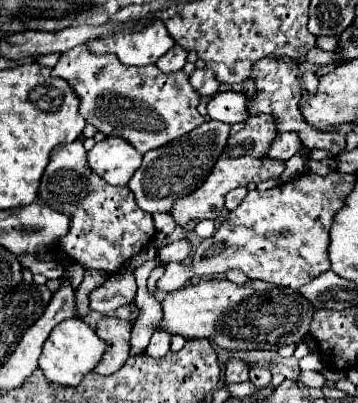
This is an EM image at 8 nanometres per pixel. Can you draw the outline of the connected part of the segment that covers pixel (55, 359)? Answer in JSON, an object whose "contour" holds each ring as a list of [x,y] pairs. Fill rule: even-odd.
{"contour":[[[72,317],[72,319],[58,323],[52,329],[50,337],[44,343],[42,355],[40,355],[40,369],[44,371],[48,381],[58,383],[58,385],[76,387],[80,385],[84,375],[90,373],[98,365],[104,351],[106,351],[106,343],[96,335],[96,331],[90,325],[86,325],[82,319]]]}

